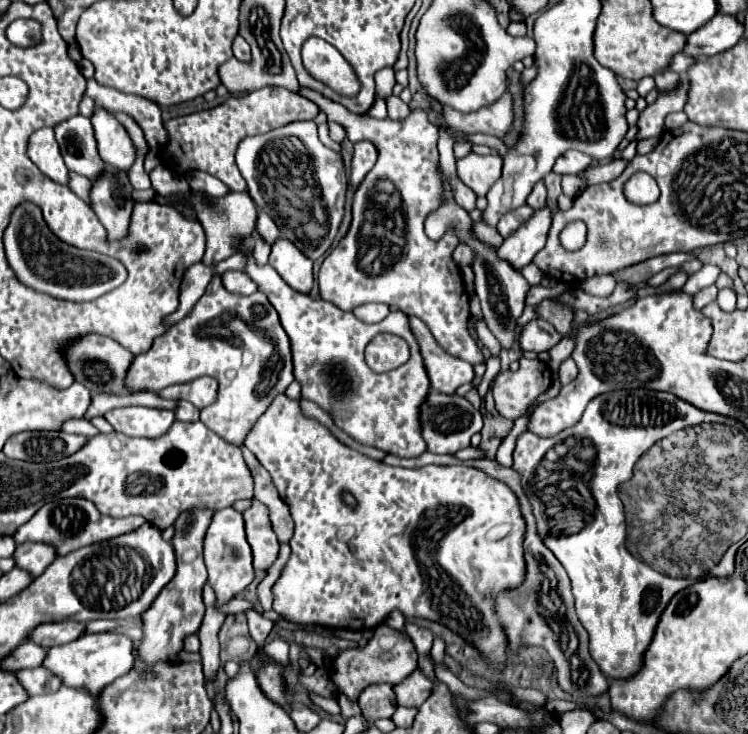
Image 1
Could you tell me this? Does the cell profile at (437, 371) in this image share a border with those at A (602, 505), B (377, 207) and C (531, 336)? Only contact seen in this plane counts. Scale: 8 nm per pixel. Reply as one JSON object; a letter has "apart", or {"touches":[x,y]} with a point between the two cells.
{"A":"apart","B":{"touches":[438,343]},"C":"apart"}

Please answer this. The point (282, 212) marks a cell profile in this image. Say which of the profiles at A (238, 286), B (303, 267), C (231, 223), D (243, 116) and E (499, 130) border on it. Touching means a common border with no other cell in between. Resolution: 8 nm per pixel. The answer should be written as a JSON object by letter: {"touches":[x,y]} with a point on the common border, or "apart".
{"A":"apart","B":{"touches":[297,248]},"C":{"touches":[251,199]},"D":{"touches":[254,135]},"E":"apart"}

